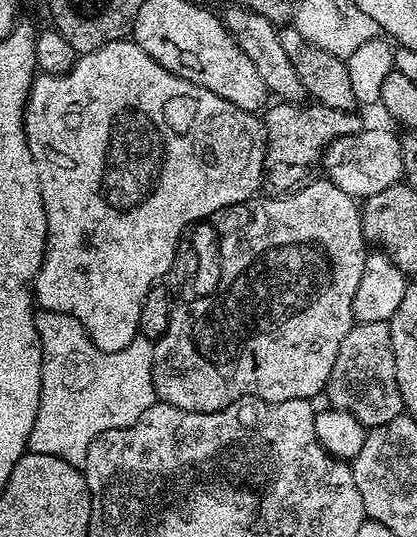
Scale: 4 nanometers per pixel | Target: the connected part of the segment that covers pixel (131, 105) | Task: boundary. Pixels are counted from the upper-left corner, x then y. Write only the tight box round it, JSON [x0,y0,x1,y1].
[23,39,268,353]

